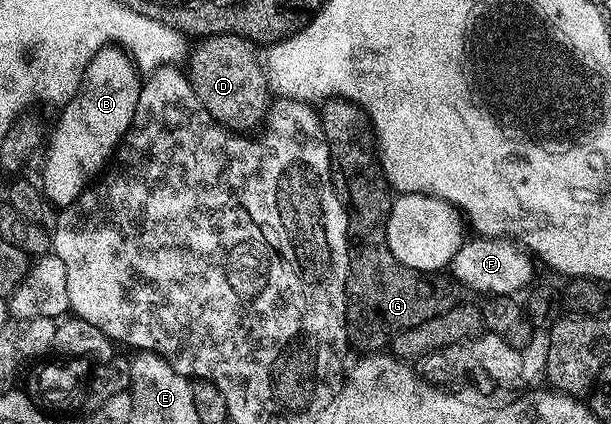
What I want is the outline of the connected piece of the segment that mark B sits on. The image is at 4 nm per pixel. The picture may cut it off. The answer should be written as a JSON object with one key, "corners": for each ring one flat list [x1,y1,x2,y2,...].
{"corners":[[107,46,95,56,86,68,81,88,61,109,58,126,48,138,50,150,46,154,40,187,51,204,70,204,111,163,136,114,142,83,134,61,120,48]]}

